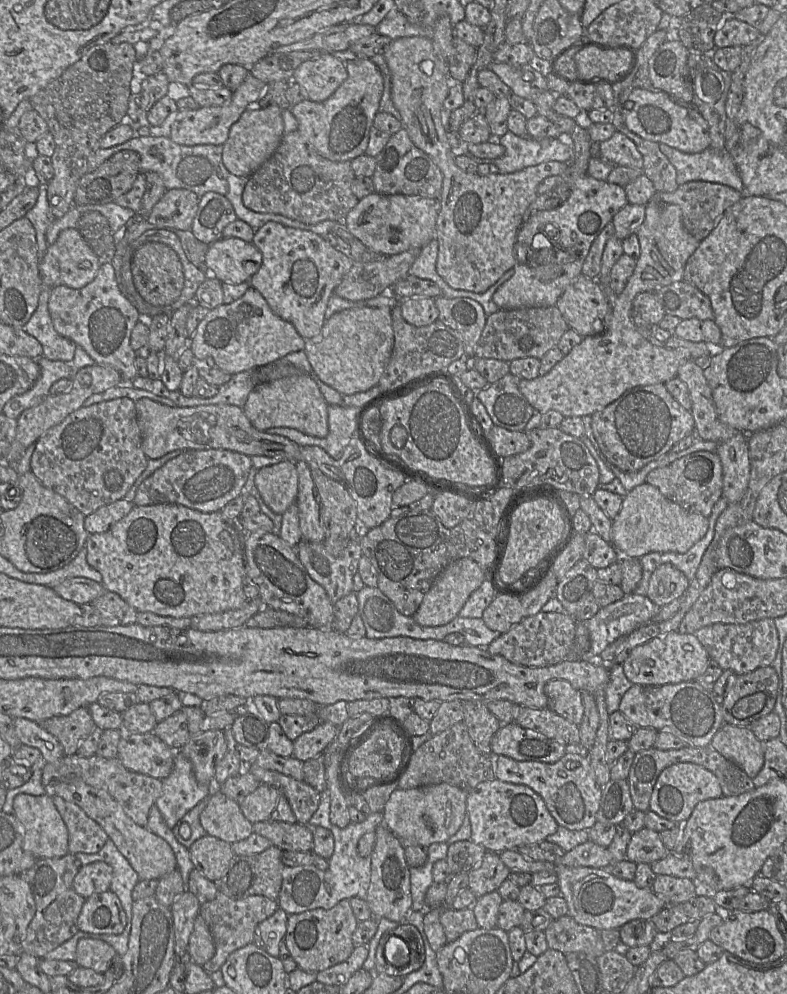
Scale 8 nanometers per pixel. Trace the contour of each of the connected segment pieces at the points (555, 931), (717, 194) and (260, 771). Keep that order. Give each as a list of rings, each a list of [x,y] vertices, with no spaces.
[[[570,915],[561,916],[545,929],[548,947],[561,951],[583,952],[595,958],[616,948],[619,929],[598,929],[578,923]]]
[[[690,181],[680,185],[674,192],[658,192],[652,201],[675,204],[681,208],[682,222],[686,230],[699,241],[706,238],[715,228],[724,212],[742,198],[742,193],[730,186],[707,181]]]
[[[244,763],[244,770],[253,774],[261,784],[271,785],[287,798],[292,811],[300,824],[307,825],[318,809],[321,793],[307,784],[280,772],[267,770],[254,763]]]

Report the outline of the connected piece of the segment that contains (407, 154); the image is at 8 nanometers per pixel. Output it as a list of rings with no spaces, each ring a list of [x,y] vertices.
[[[405,128],[391,135],[390,139],[375,157],[376,167],[371,177],[374,192],[385,195],[403,194],[424,198],[439,198],[443,175],[432,158],[419,149],[410,139]]]

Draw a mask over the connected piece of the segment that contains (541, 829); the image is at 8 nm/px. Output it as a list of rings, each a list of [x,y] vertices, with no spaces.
[[[497,778],[480,782],[468,792],[466,812],[471,825],[470,840],[493,853],[539,843],[558,829],[557,822],[536,792],[526,785],[503,782]]]

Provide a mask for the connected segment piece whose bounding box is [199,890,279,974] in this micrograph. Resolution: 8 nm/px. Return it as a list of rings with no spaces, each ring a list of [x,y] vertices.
[[[219,890],[213,900],[202,903],[199,915],[207,924],[215,945],[215,954],[202,966],[204,970],[209,974],[221,970],[232,952],[254,942],[257,925],[275,913],[278,908],[277,900],[265,896],[252,895],[242,899],[232,899]]]

